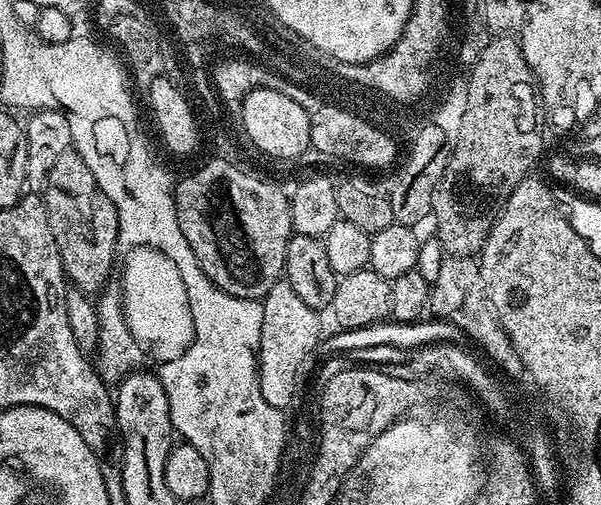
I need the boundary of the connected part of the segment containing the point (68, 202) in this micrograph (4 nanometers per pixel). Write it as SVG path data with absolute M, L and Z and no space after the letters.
M76 151L56 159L55 166L46 176L41 199L48 215L48 227L52 227L52 239L56 239L56 247L60 251L67 282L81 293L94 295L97 289L105 287L110 277L110 268L113 265L115 268L119 256L118 212L112 199L100 191L96 175L92 175L88 163L84 163Z

